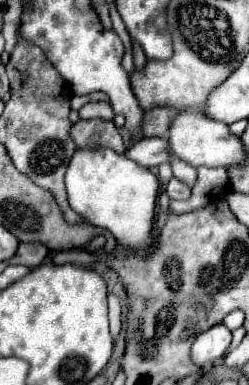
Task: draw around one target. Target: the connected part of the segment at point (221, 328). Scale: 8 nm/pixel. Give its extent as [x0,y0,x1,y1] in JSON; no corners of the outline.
[191,323,231,367]

